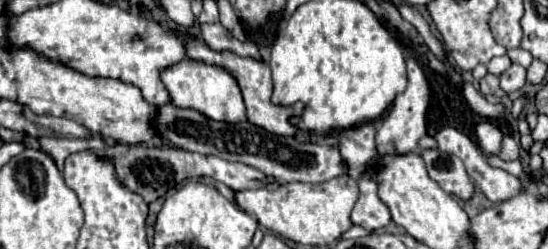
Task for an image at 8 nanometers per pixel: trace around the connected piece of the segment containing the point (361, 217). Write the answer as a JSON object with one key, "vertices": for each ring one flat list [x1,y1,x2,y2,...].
{"vertices":[[369,166,361,174,361,178,359,178,361,194,359,194,359,200,357,200,353,214,351,214,353,224,359,224,359,226,373,230,373,232,379,228,385,228,391,222,389,208,377,196,375,174,377,174,377,166]]}

